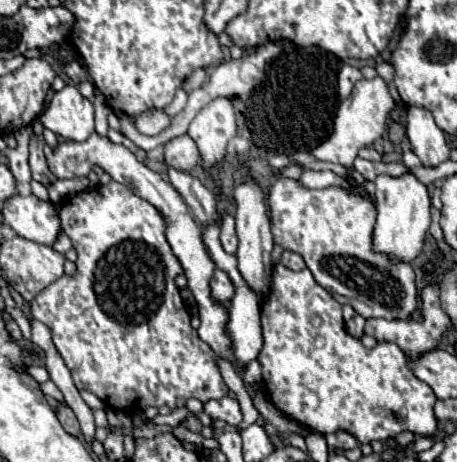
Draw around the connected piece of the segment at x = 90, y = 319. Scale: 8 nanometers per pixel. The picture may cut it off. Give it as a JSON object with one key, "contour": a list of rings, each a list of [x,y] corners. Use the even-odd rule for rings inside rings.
{"contour":[[[111,180],[97,190],[97,196],[93,192],[83,192],[83,196],[75,194],[67,200],[61,206],[59,220],[63,232],[77,250],[77,272],[73,276],[61,276],[39,292],[31,302],[31,314],[53,332],[53,342],[63,356],[75,386],[93,392],[109,408],[129,416],[141,414],[149,406],[169,406],[171,410],[177,410],[183,408],[189,398],[207,402],[227,396],[229,388],[221,378],[217,356],[197,336],[197,330],[191,326],[191,316],[179,296],[175,278],[183,268],[165,240],[165,222],[159,210],[139,196],[133,196],[123,184]]]}

